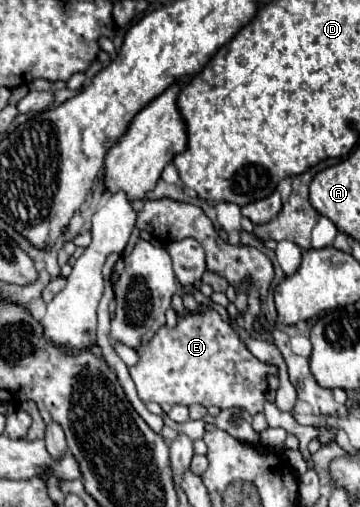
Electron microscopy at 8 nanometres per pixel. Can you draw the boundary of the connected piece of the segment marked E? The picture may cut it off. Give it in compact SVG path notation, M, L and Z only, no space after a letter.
M255 285L249 287L247 311L237 313L237 317L231 321L223 321L223 317L213 307L203 303L199 303L195 311L183 309L175 327L163 325L153 335L153 341L149 341L149 345L141 345L141 349L135 349L139 361L137 365L129 367L129 373L141 401L155 401L165 413L169 413L173 405L189 407L193 403L205 407L215 405L219 409L241 407L247 409L251 415L263 413L267 377L277 375L277 367L253 357L245 341L233 329L233 323L237 323L253 339L265 341L269 339L269 335L263 329L255 329L255 321L259 317L261 301Z

